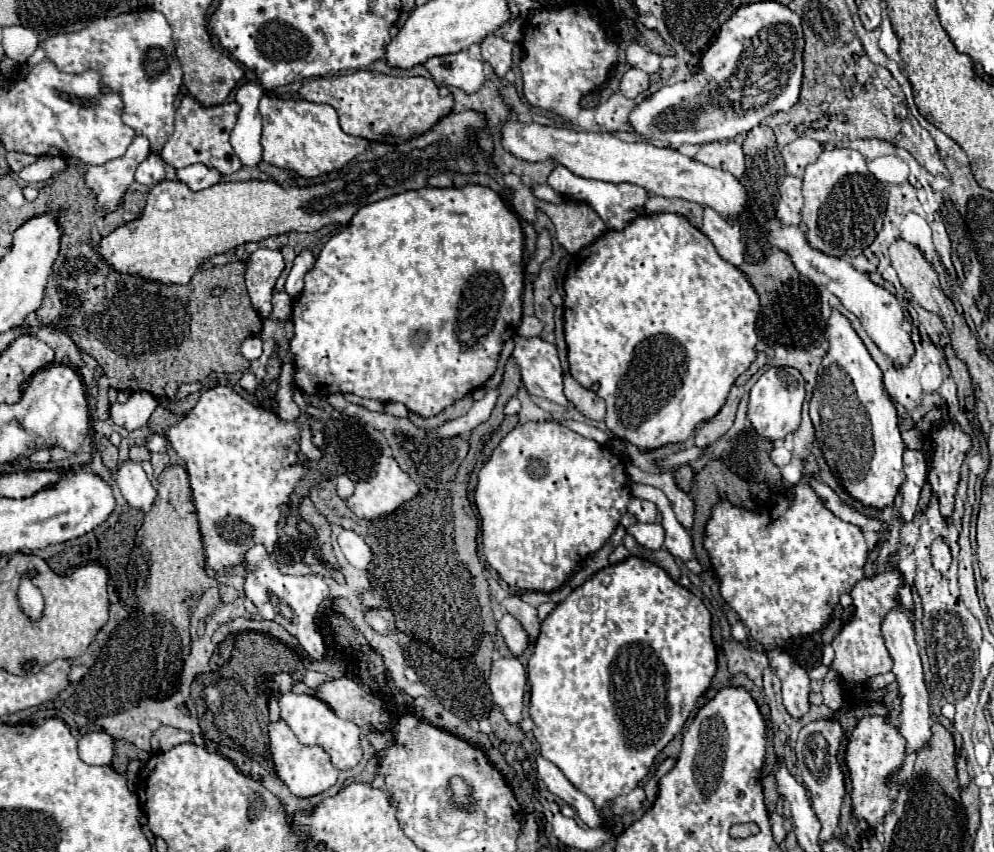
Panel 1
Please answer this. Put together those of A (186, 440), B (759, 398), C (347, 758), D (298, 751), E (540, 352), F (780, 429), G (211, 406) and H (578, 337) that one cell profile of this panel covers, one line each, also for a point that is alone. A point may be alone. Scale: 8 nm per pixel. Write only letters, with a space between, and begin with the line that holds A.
A G
B F
C
D
E
H

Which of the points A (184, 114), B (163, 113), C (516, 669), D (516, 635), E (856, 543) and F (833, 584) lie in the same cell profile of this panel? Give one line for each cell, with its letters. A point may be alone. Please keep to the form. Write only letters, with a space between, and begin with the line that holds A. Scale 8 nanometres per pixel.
A
B
C
D
E F

